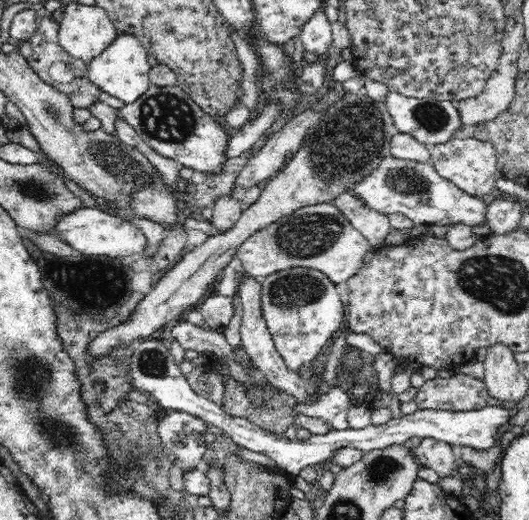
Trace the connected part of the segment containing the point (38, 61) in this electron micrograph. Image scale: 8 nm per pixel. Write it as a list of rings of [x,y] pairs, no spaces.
[[[49,16],[37,20],[36,33],[29,39],[32,54],[27,58],[29,67],[46,83],[63,92],[72,101],[74,108],[88,108],[98,101],[102,90],[89,79],[87,61],[79,60],[66,52],[58,42],[59,23]]]

